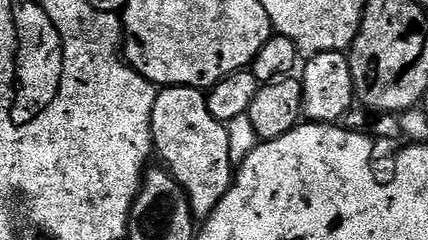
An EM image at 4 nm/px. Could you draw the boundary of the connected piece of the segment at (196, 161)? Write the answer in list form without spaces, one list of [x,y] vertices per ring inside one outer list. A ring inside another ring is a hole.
[[[169,85],[156,94],[152,108],[152,144],[155,156],[161,157],[163,168],[172,174],[179,185],[184,188],[192,208],[193,218],[206,219],[218,207],[234,180],[234,164],[230,157],[230,144],[227,139],[228,126],[223,121],[210,115],[207,96],[201,90],[191,89],[185,85]]]

